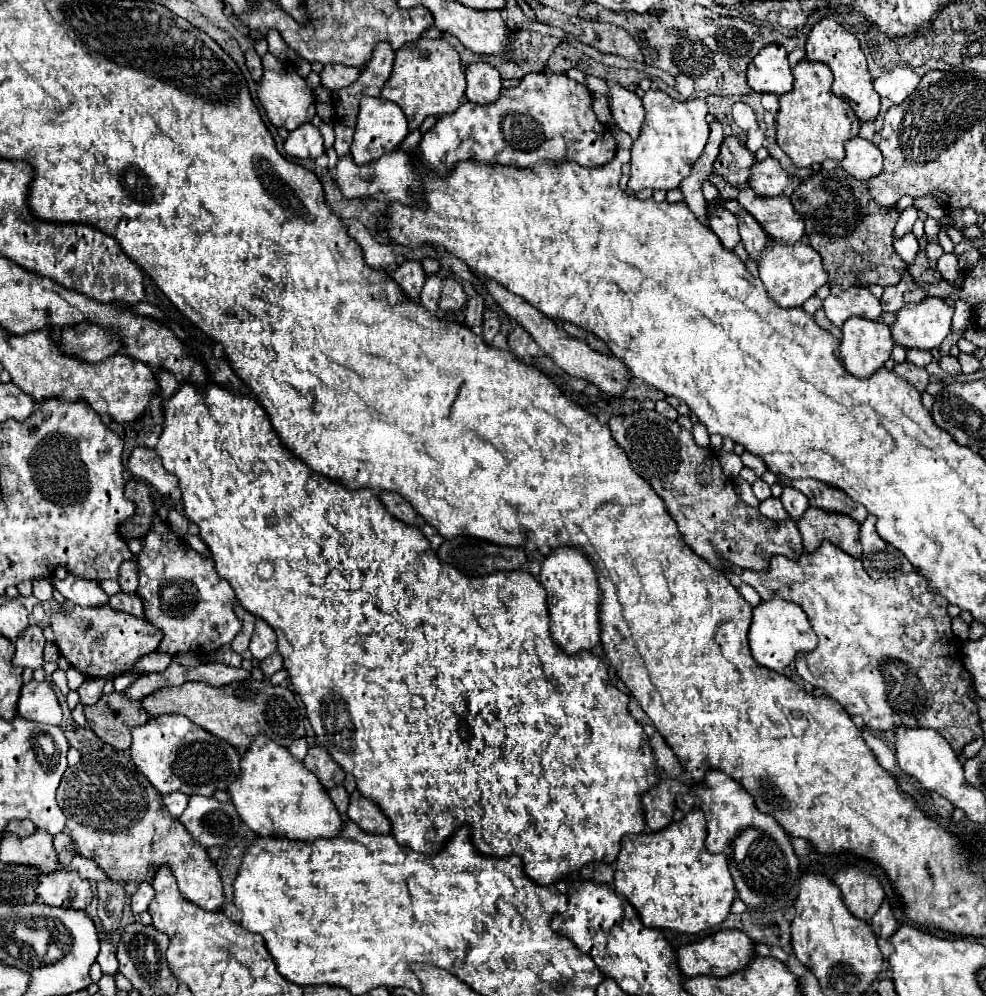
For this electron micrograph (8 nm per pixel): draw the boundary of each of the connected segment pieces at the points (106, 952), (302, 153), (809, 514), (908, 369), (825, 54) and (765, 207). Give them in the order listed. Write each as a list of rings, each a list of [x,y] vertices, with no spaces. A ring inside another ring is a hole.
[[[100,940],[100,954],[98,954],[98,964],[104,974],[116,974],[118,972],[118,960],[116,960],[116,948],[110,940]]]
[[[302,124],[300,128],[292,130],[284,142],[284,150],[288,156],[294,158],[320,158],[324,154],[324,146],[322,146],[322,134],[316,126]]]
[[[808,508],[796,524],[806,552],[814,552],[822,540],[828,540],[854,558],[862,556],[862,546],[858,542],[860,524],[846,514],[828,514]]]
[[[902,362],[902,364],[896,364],[894,366],[894,374],[900,376],[900,378],[906,378],[920,394],[926,390],[928,386],[928,374],[924,368],[916,368],[914,364],[908,364],[908,362]]]
[[[822,18],[808,34],[806,58],[816,60],[816,62],[824,62],[830,66],[830,70],[834,74],[832,92],[840,98],[846,98],[860,120],[874,120],[876,118],[876,114],[880,110],[880,96],[876,94],[876,90],[872,86],[872,76],[866,66],[866,56],[860,50],[856,36],[846,32],[838,22],[830,20],[830,18]]]
[[[744,188],[738,192],[736,200],[762,224],[770,238],[786,244],[804,238],[802,216],[794,210],[788,196],[764,198],[758,196],[752,188]]]

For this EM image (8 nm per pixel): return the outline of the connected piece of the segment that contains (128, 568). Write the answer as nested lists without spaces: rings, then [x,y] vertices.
[[[128,560],[128,562],[124,562],[124,566],[120,566],[118,584],[120,584],[122,592],[126,592],[126,594],[136,592],[136,588],[138,588],[138,568],[136,568],[134,560]]]

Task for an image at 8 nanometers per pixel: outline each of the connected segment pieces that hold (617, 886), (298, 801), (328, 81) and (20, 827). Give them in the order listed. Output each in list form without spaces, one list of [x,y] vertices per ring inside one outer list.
[[[692,808],[682,820],[670,822],[666,828],[654,834],[626,834],[622,838],[622,848],[618,854],[618,864],[614,872],[614,890],[628,898],[628,902],[640,914],[644,926],[650,928],[672,928],[676,932],[698,934],[700,930],[718,926],[730,912],[736,898],[734,882],[728,870],[724,854],[708,854],[704,834],[704,814]]]
[[[260,734],[252,738],[252,746],[242,754],[240,778],[228,786],[228,796],[236,806],[242,822],[260,836],[286,836],[290,840],[312,842],[316,838],[334,838],[340,832],[342,816],[320,786],[318,778],[288,754],[288,748]]]
[[[340,64],[324,66],[324,70],[320,72],[322,86],[326,86],[328,90],[346,88],[348,84],[356,82],[358,76],[360,76],[360,70],[356,70],[356,66],[340,66]]]
[[[12,820],[6,826],[6,830],[12,832],[12,834],[18,834],[18,836],[26,836],[26,834],[34,834],[36,826],[32,822],[28,822],[28,820]]]

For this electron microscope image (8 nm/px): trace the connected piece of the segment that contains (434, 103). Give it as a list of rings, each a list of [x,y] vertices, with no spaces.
[[[420,38],[412,42],[412,46],[404,46],[404,50],[396,52],[394,70],[382,88],[382,98],[396,102],[404,110],[410,130],[416,130],[426,116],[454,112],[460,106],[464,88],[464,66],[458,52],[444,38]]]

